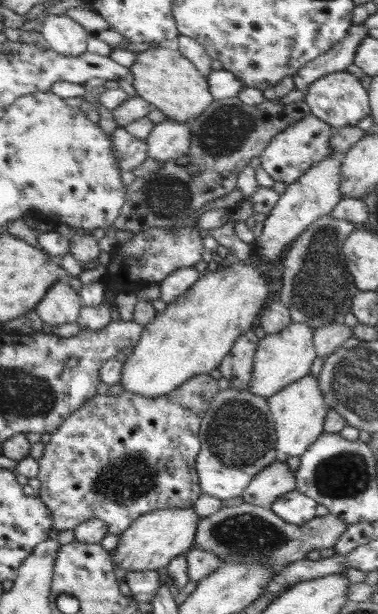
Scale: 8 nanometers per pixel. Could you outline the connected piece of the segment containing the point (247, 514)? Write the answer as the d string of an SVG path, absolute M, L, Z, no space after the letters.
M243 502L235 506L220 507L210 516L199 518L193 547L211 552L222 563L267 564L279 571L288 563L306 558L310 550L333 549L335 541L347 527L348 524L341 518L330 513L322 517L314 516L296 526L284 522L270 509Z

